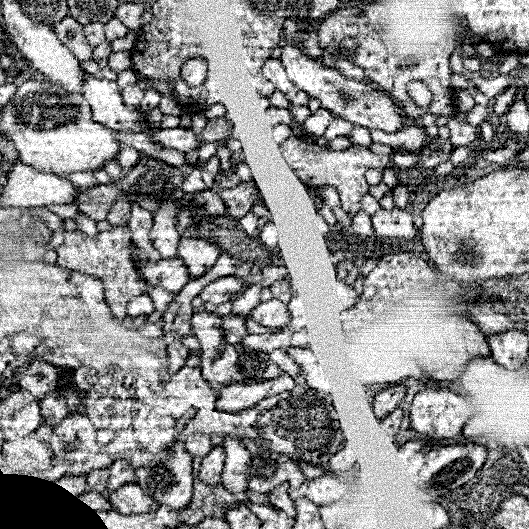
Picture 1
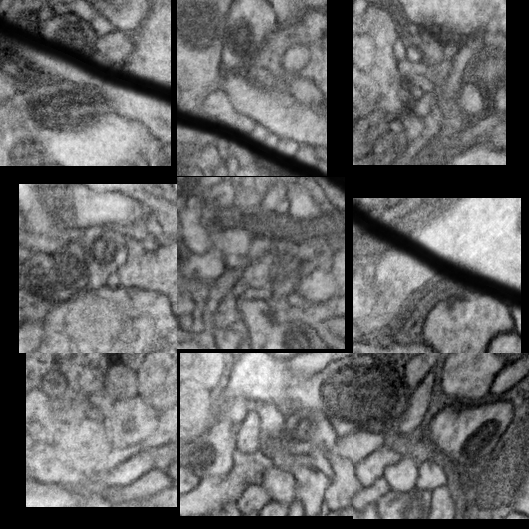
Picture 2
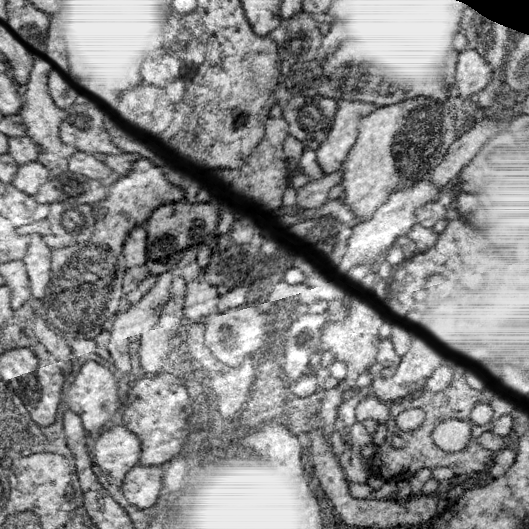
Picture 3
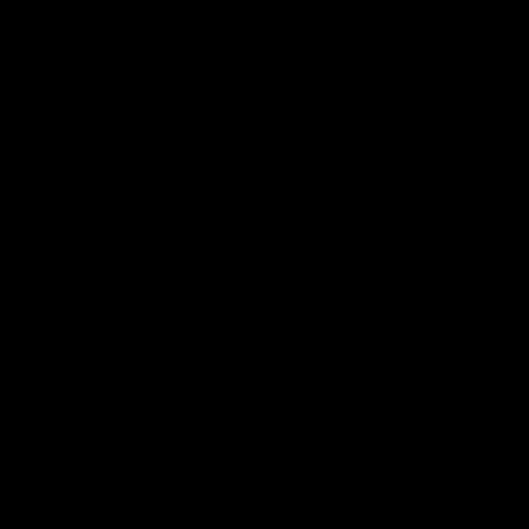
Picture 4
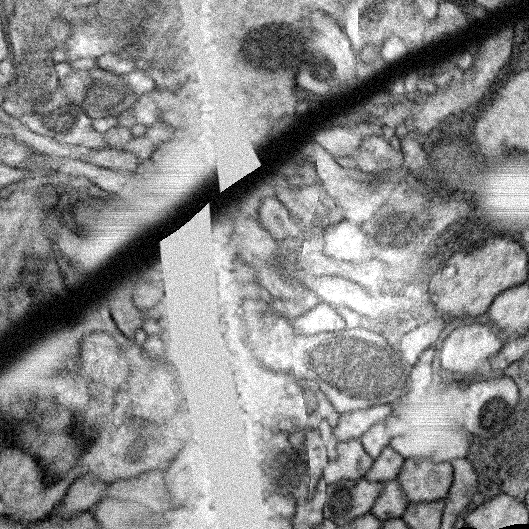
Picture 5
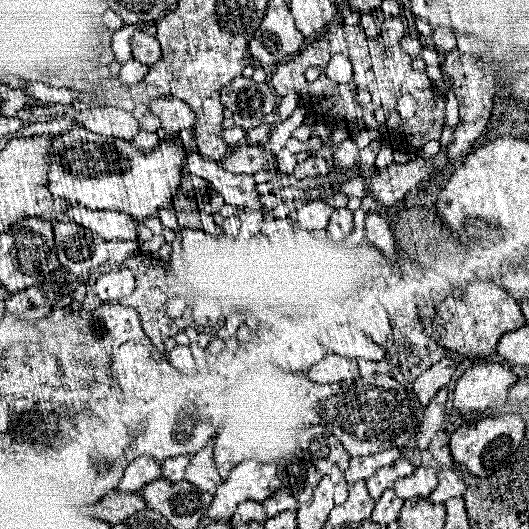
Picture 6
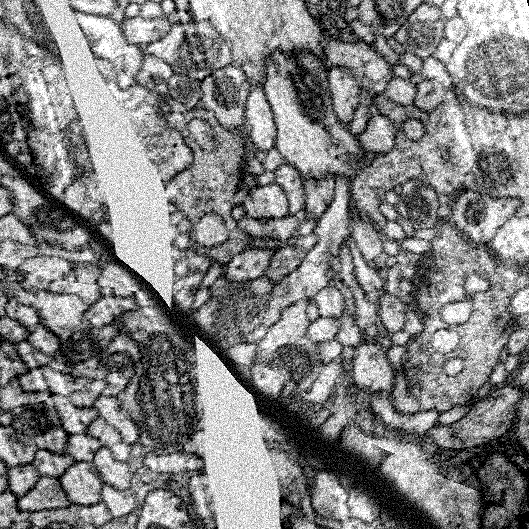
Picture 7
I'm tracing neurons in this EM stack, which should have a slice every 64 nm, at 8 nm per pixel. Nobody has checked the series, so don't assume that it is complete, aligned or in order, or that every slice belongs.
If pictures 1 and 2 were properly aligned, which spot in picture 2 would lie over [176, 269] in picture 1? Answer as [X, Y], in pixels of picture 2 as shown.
[209, 262]

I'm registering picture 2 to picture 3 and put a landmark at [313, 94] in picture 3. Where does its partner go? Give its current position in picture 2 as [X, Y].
[87, 252]

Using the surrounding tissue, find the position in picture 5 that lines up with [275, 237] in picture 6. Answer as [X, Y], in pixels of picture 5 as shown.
[293, 206]

